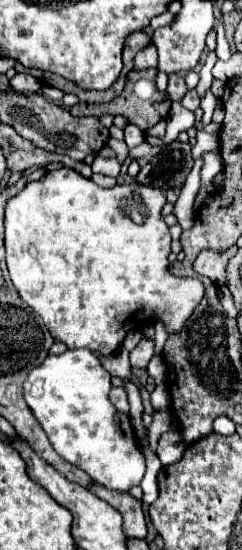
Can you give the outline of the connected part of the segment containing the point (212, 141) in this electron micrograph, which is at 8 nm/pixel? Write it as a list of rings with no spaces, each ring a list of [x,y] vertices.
[[[196,130],[196,143],[192,147],[193,159],[200,158],[205,152],[218,149],[220,146],[219,137],[206,133],[203,130]]]

